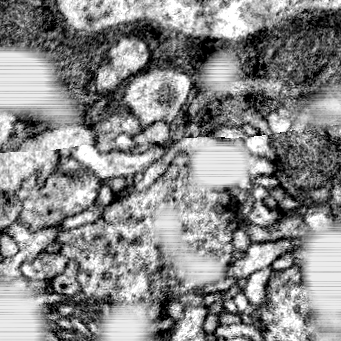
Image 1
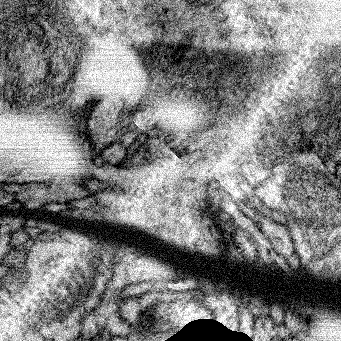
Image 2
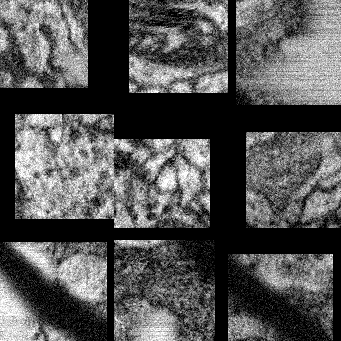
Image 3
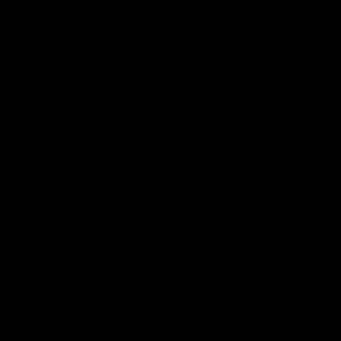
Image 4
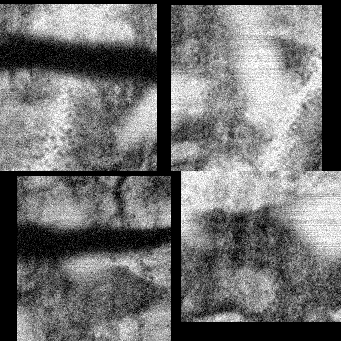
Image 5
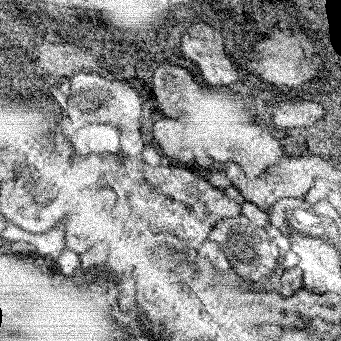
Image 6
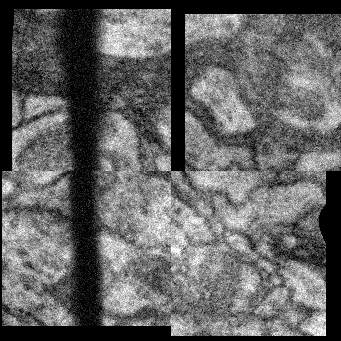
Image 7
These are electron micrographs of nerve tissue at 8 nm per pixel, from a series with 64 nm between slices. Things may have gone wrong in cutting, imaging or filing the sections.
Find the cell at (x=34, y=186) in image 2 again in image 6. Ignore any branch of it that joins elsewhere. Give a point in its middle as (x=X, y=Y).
(x=292, y=177)

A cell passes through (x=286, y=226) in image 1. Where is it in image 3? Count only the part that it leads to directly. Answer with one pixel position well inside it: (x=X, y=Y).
(x=198, y=148)

